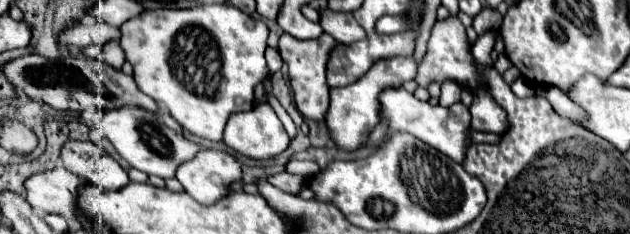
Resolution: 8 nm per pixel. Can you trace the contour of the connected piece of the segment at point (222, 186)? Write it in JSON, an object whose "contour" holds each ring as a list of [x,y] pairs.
{"contour":[[[198,151],[194,159],[178,167],[176,179],[200,205],[214,205],[230,195],[232,183],[242,181],[242,171],[240,163],[228,153]]]}

